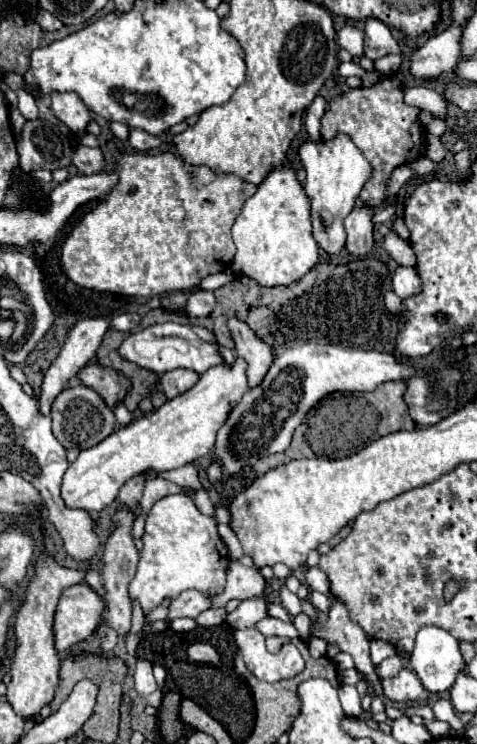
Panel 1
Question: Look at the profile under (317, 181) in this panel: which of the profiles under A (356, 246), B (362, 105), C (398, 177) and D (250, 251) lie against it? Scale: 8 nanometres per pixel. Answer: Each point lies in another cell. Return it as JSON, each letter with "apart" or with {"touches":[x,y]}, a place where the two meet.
{"A":{"touches":[343,224]},"B":{"touches":[360,150]},"C":"apart","D":{"touches":[310,215]}}

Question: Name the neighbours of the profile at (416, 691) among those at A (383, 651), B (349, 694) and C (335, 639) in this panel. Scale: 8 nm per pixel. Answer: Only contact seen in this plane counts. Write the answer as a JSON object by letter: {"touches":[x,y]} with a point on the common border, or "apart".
{"A":"apart","B":"apart","C":{"touches":[381,687]}}

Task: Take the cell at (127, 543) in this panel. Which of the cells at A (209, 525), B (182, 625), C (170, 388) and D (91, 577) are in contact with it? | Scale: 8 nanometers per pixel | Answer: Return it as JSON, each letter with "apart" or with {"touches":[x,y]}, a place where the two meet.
{"A":{"touches":[133,577]},"B":"apart","C":"apart","D":{"touches":[102,583]}}

